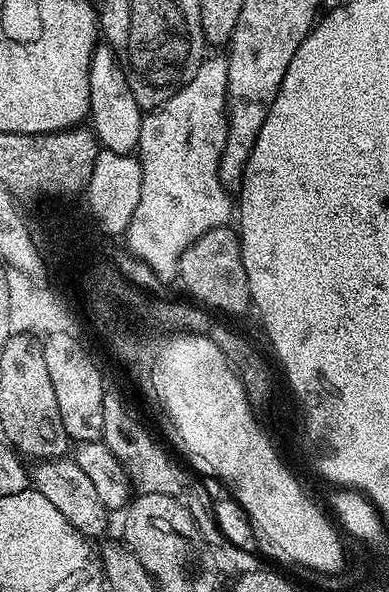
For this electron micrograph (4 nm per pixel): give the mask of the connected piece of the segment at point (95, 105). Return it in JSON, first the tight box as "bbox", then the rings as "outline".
{"bbox":[89,43,145,154],"outline":[[[106,43],[96,44],[95,53],[91,56],[89,67],[89,125],[96,141],[109,151],[134,154],[139,148],[141,139],[141,123],[145,116],[139,108],[137,99],[133,99],[133,91],[129,91],[129,79],[125,79],[125,71],[117,59],[117,55]]]}

